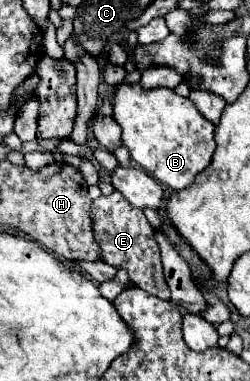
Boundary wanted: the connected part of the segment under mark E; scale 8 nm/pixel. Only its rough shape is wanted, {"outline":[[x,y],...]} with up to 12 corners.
{"outline":[[117,191],[91,205],[101,259],[169,299],[155,229]]}

